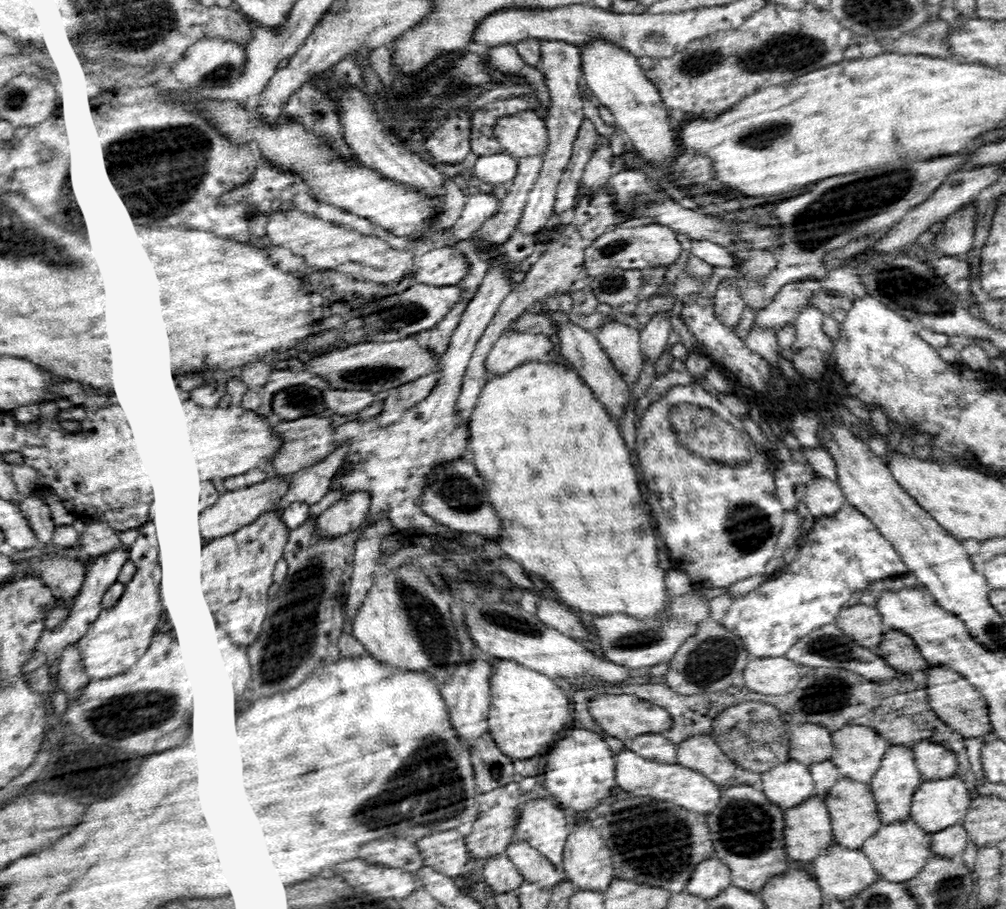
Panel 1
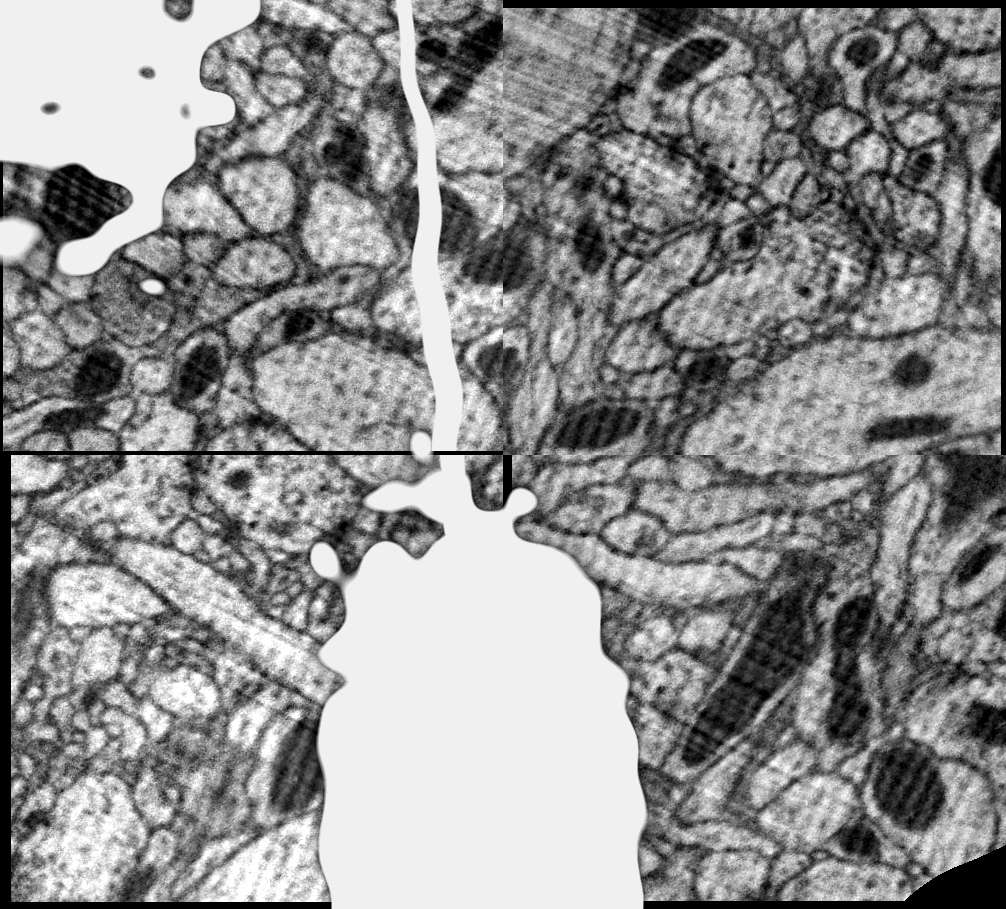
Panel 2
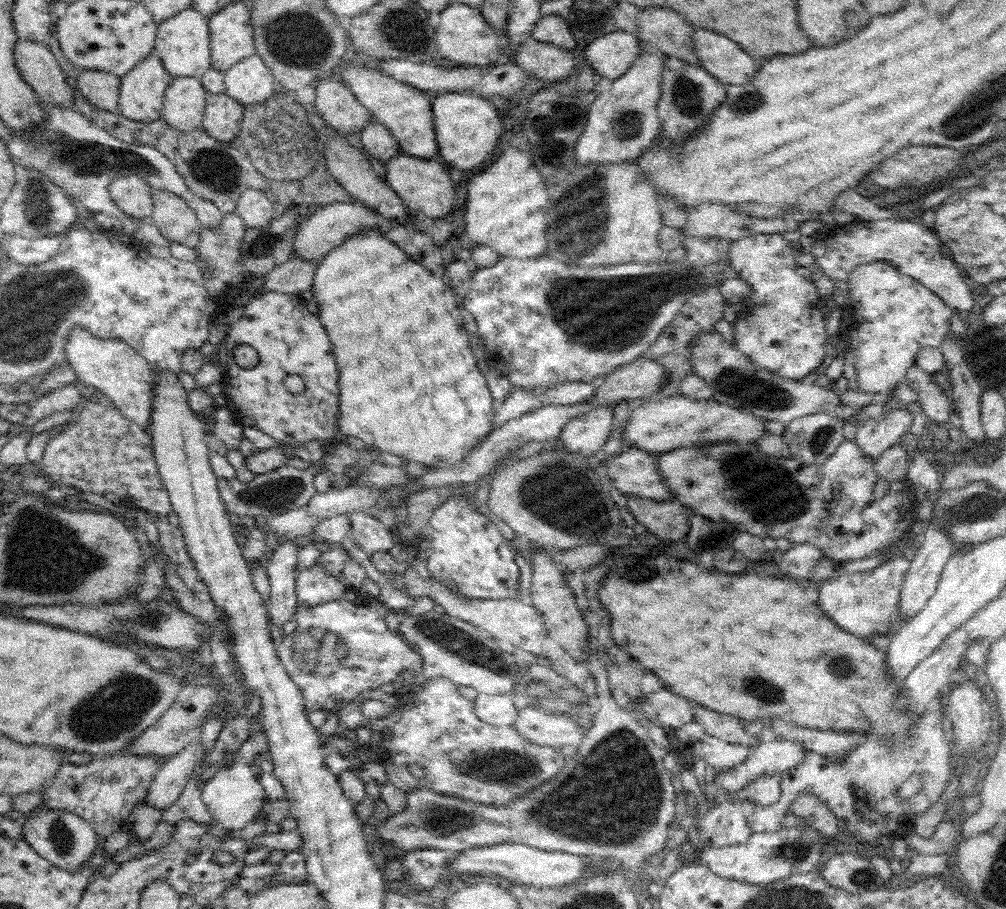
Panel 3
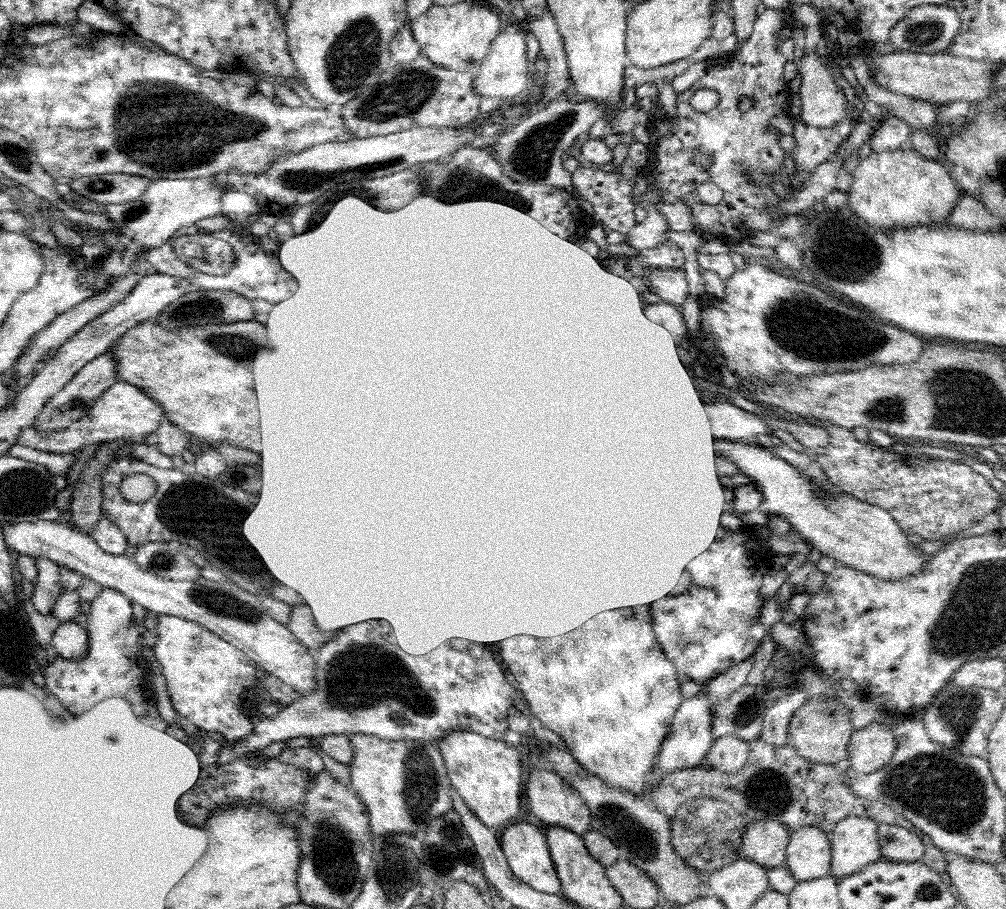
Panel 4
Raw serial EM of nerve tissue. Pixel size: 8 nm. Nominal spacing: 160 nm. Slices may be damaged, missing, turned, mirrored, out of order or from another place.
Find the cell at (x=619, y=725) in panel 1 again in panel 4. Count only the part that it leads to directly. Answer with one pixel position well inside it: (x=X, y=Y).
(x=551, y=798)

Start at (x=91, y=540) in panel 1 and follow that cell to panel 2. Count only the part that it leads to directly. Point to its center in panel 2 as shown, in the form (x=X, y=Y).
(x=805, y=198)

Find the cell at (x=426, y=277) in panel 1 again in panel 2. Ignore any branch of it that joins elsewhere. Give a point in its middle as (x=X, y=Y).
(x=633, y=533)

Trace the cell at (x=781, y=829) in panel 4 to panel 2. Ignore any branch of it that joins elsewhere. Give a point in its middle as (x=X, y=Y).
(x=80, y=325)

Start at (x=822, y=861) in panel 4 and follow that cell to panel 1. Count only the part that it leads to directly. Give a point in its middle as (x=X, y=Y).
(x=859, y=752)

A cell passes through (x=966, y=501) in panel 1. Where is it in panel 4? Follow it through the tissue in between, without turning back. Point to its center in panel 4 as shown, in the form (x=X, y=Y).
(x=861, y=535)

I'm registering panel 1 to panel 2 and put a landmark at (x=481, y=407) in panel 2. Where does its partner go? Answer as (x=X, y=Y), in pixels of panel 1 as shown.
(x=500, y=447)

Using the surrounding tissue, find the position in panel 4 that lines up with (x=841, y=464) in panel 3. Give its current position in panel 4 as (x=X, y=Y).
(x=126, y=539)

